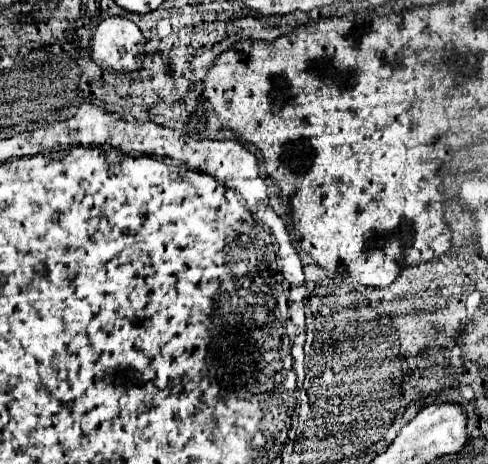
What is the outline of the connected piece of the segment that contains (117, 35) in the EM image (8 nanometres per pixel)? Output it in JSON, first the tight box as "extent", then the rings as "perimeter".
{"extent":[90,16,144,74],"perimeter":[[[112,16],[100,22],[100,26],[96,28],[96,32],[92,34],[90,40],[90,58],[98,64],[98,68],[106,70],[106,72],[118,72],[118,74],[128,74],[128,72],[136,72],[142,68],[140,58],[144,54],[144,36],[140,32],[140,28],[132,22],[126,20],[122,16]]]}

